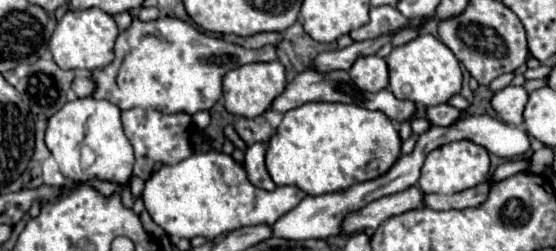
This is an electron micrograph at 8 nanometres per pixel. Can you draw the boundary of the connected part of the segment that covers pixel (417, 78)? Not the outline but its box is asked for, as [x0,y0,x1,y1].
[386,34,462,106]

